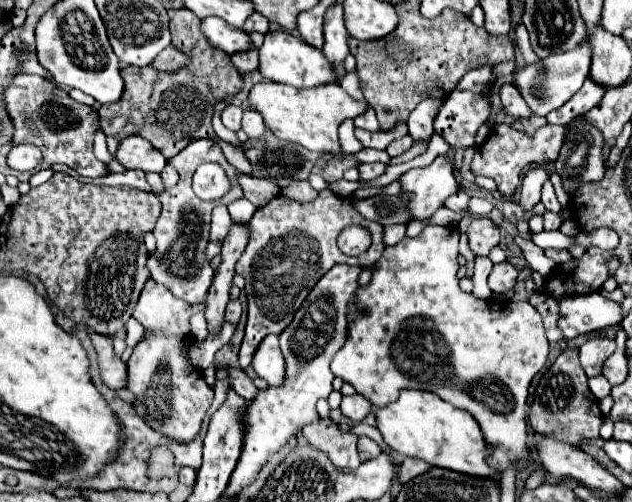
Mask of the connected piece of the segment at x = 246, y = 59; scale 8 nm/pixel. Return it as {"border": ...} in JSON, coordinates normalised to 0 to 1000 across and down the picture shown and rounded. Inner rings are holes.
{"border":[[[397,92],[391,104],[372,104],[372,108],[366,112],[366,120],[369,120],[369,127],[375,131],[375,139],[378,139],[381,147],[400,143],[400,139],[407,139],[407,124],[410,124],[410,116],[407,116],[407,96]]]}

